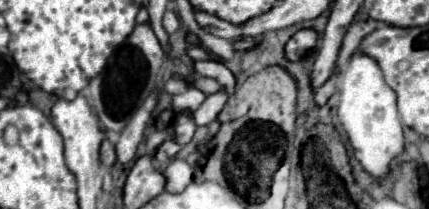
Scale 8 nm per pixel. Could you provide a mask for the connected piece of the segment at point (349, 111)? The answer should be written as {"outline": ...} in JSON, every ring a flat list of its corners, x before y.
{"outline":[[356,50,352,54,346,70,340,74,338,92,340,92,338,118,348,132,356,158,360,160,360,164,368,174,380,180,388,172,390,160,404,150,402,122,396,108,396,94,384,82,378,62,362,50]]}

